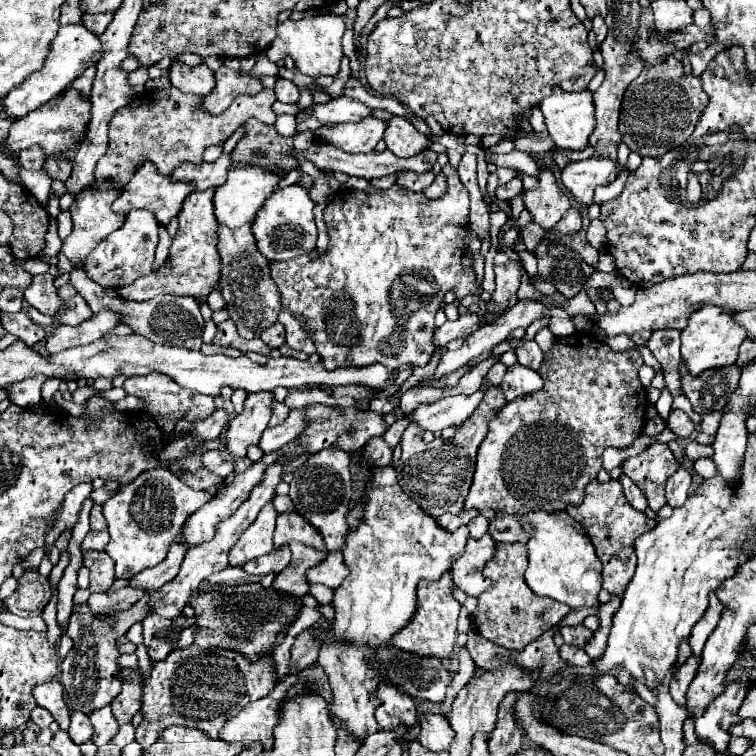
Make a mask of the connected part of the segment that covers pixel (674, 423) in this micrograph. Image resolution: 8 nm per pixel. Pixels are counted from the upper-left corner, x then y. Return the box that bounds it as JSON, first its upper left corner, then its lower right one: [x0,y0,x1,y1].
[667,411,695,439]

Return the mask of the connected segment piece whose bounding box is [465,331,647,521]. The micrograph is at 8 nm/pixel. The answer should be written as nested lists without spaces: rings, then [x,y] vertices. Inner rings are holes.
[[[573,333],[557,337],[553,347],[543,353],[539,367],[543,389],[523,395],[499,409],[489,423],[489,433],[479,447],[477,467],[465,509],[477,509],[489,521],[497,515],[525,515],[529,511],[561,511],[567,505],[583,503],[583,491],[601,469],[601,453],[605,447],[627,447],[643,431],[647,411],[647,393],[637,377],[643,357],[639,351],[613,351],[599,337],[589,333]]]

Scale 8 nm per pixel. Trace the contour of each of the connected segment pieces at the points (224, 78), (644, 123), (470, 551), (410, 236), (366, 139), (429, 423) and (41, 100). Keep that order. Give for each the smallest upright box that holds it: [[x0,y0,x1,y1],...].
[[203,65,263,115],[619,57,709,157],[451,533,497,597],[269,164,479,371],[315,117,387,153],[383,391,483,447],[3,23,101,119]]

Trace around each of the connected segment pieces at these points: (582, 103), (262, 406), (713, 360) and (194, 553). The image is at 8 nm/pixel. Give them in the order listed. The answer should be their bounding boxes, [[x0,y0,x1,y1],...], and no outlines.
[[539,86,595,149],[225,393,273,459],[681,305,747,375],[149,455,309,619]]

